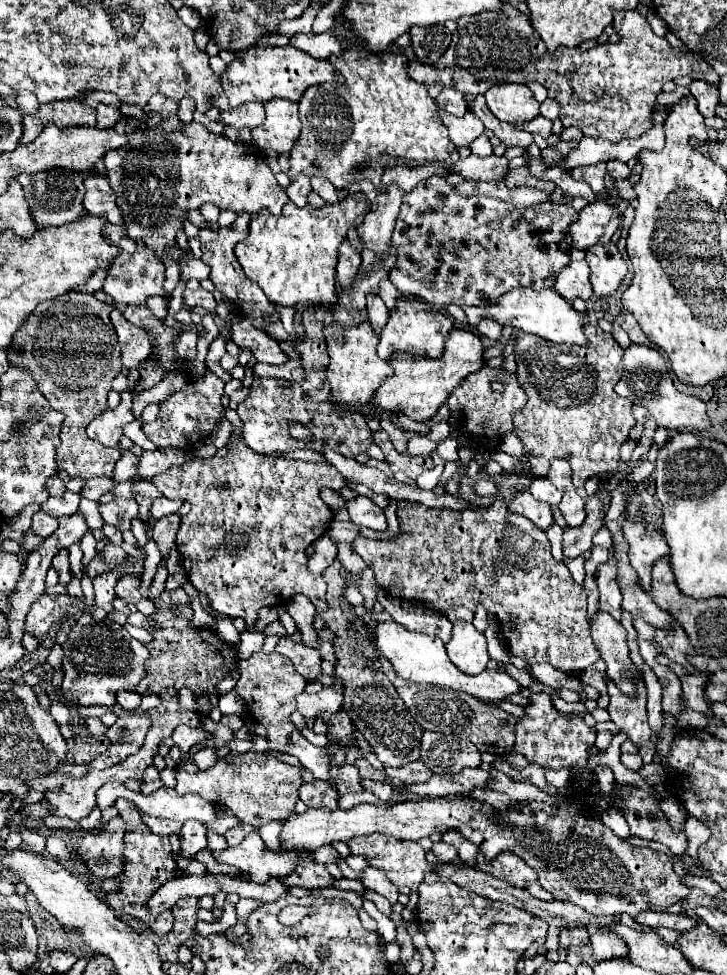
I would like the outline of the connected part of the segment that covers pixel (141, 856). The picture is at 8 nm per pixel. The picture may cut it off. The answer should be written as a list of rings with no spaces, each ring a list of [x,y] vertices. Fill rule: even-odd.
[[[118,799],[116,807],[120,811],[120,817],[126,821],[126,851],[124,851],[124,873],[118,877],[120,883],[120,893],[108,893],[106,903],[108,907],[112,907],[116,911],[116,915],[130,915],[136,917],[140,921],[144,921],[154,933],[158,935],[166,935],[172,927],[172,913],[162,913],[158,917],[150,915],[146,907],[146,899],[152,895],[152,891],[156,891],[162,883],[170,881],[176,877],[176,861],[174,857],[170,857],[170,841],[168,837],[162,835],[154,835],[150,829],[146,829],[146,825],[140,819],[140,811],[134,807],[134,803],[126,801],[126,799]]]

